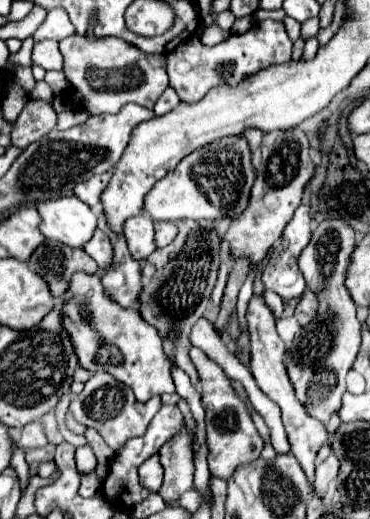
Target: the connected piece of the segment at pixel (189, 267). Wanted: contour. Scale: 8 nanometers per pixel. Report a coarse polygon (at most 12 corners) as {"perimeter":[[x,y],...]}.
{"perimeter":[[217,220],[141,288],[135,308],[201,388],[187,336],[217,280]]}

